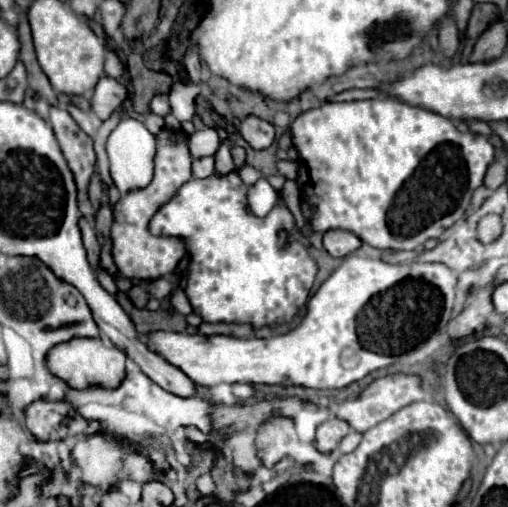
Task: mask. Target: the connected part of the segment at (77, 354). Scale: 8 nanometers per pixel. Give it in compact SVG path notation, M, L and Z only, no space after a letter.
M100 339L96 341L68 341L68 345L56 345L52 353L48 353L48 367L58 377L64 377L70 385L76 385L76 389L84 389L84 385L120 385L120 377L124 377L124 353L120 349L108 349Z

